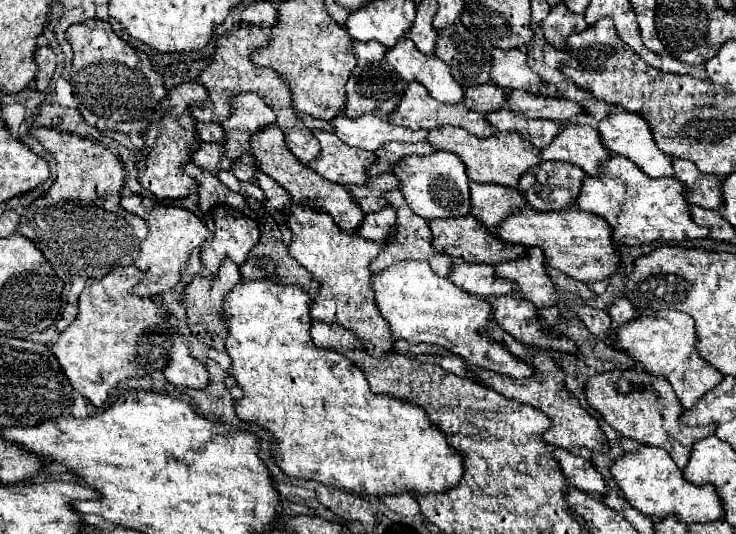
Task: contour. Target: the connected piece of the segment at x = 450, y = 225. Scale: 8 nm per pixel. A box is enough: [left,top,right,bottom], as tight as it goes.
[427,215,525,265]

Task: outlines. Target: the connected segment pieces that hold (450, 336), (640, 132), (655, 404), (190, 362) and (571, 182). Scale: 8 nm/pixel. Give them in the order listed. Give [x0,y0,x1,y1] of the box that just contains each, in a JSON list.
[[369,261,529,379],[597,111,673,177],[585,369,715,467],[161,335,209,389],[517,161,585,211]]

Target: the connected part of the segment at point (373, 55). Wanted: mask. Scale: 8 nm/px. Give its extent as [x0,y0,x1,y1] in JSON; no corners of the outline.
[353,41,385,61]

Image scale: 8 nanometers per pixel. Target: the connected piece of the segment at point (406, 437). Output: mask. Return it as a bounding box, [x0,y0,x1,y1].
[223,279,461,495]

